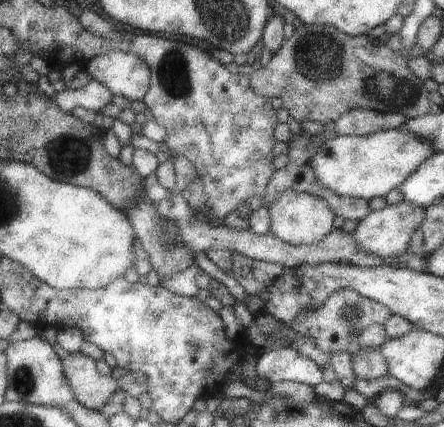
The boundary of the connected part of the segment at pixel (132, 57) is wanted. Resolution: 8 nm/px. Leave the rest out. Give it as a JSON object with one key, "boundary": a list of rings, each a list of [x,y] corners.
{"boundary":[[[102,52],[90,60],[86,71],[92,80],[109,87],[114,96],[131,102],[143,100],[151,82],[149,65],[132,52]]]}

